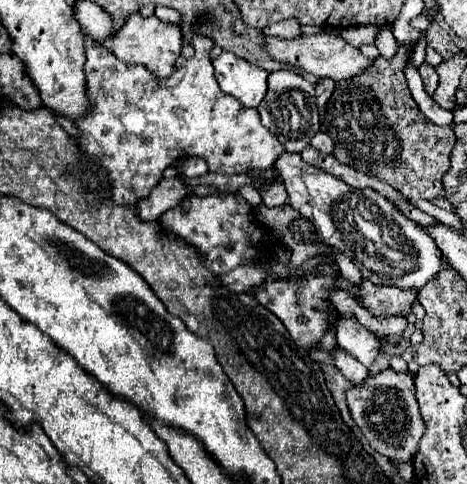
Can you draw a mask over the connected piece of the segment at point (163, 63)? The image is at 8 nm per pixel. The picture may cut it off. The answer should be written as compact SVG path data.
M129 14L125 24L115 32L111 40L111 52L127 62L127 64L145 64L153 74L167 78L171 70L175 70L175 60L181 54L183 38L179 32L179 26L159 20L157 16L141 16L141 14Z

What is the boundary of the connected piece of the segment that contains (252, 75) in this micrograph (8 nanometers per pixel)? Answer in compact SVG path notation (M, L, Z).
M221 54L213 60L215 78L221 90L237 98L247 108L257 108L267 92L267 74L235 54Z

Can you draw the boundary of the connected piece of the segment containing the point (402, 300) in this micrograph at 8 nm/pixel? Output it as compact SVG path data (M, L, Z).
M363 282L359 286L359 296L365 308L373 316L389 318L389 316L401 316L411 312L411 304L417 302L417 290L401 290L391 286L375 286L371 282Z

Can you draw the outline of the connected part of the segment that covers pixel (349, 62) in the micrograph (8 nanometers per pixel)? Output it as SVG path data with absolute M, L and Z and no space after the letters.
M327 32L325 34L313 34L313 36L299 36L293 40L267 38L265 48L277 62L285 62L291 66L305 68L309 74L313 74L317 78L331 78L335 82L359 76L371 66L371 60L365 58L357 48L347 46L347 42L343 42L343 38L339 38L337 34L327 34Z

